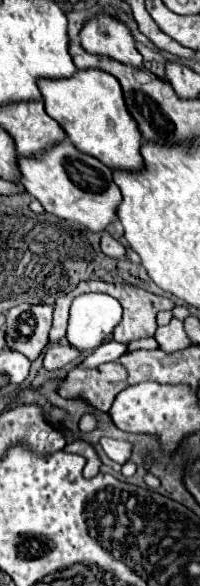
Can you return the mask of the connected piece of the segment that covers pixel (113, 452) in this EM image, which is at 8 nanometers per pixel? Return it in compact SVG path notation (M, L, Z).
M101 438L101 440L99 440L99 444L103 446L105 454L107 454L111 460L119 462L119 464L125 464L125 462L127 462L127 458L129 458L129 454L131 454L131 444L129 444L129 442L123 442L123 440Z

